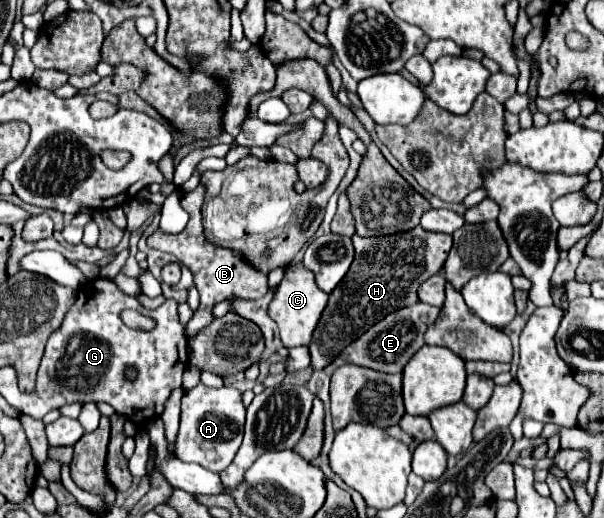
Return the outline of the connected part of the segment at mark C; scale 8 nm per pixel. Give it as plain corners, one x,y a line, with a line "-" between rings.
299,263
297,267
287,267
285,277
269,305
269,315
279,325
281,341
287,349
311,343
313,331
319,323
319,317
321,317
325,305
327,305
327,295
317,287
313,275
303,267
303,263

